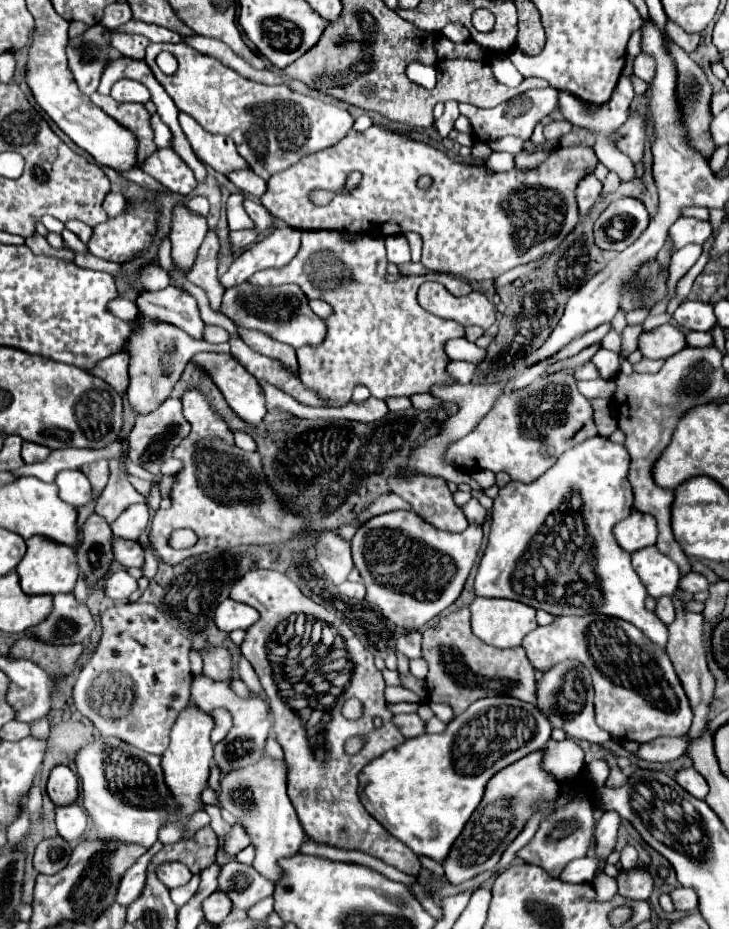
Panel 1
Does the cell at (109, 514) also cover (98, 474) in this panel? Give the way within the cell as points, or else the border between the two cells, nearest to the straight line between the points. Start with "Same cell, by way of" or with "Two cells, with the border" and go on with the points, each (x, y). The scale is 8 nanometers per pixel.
Two cells, with the border (94, 500), (97, 499), (97, 497), (102, 493), (102, 490), (104, 490), (104, 488), (106, 487), (106, 484), (109, 482), (109, 461)

